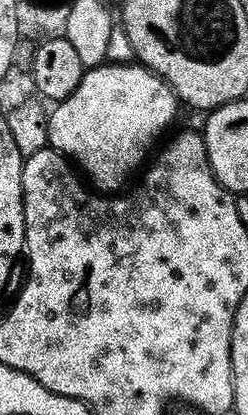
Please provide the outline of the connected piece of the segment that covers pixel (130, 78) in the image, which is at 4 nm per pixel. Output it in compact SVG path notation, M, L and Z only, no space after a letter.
M103 63L89 68L83 79L78 83L78 87L74 87L74 91L68 96L65 101L55 102L54 108L49 112L48 115L48 143L51 148L56 149L59 153L64 154L65 158L71 159L81 170L82 168L88 172L87 180L91 182L93 186L97 185L98 188L104 189L100 191L120 191L124 185L124 180L135 171L136 168L139 170L141 166L145 164L144 152L151 147L156 141L156 136L171 123L176 117L176 105L178 106L178 98L175 91L172 90L172 86L167 85L158 74L152 72L144 65L139 63L127 63L127 64L113 64Z

